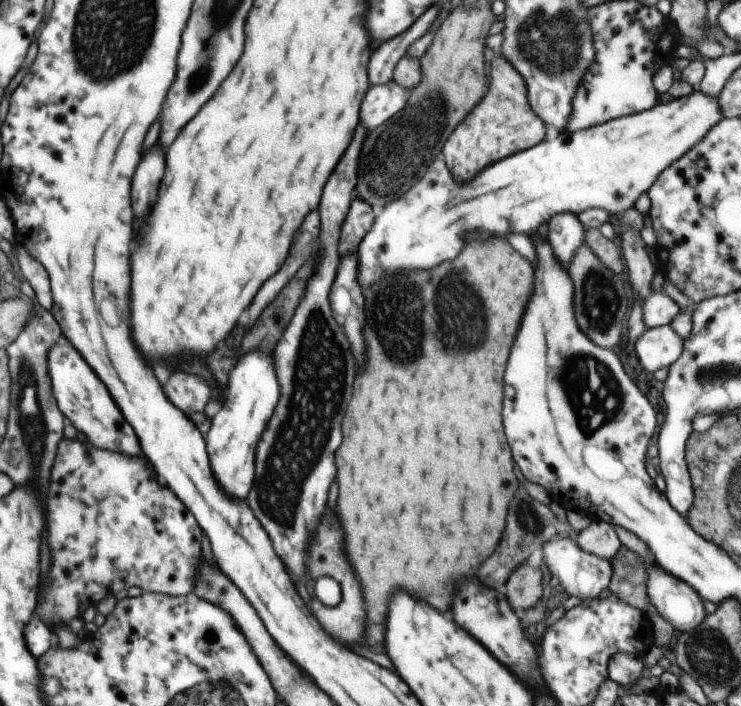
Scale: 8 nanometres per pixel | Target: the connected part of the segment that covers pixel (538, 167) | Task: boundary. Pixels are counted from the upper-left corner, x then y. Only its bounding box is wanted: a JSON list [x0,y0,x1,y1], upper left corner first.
[358,90,723,290]

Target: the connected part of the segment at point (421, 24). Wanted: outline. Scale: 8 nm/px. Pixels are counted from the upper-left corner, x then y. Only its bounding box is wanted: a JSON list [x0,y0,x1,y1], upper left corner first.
[368,2,441,86]

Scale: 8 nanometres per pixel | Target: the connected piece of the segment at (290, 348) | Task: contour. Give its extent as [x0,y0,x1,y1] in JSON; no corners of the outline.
[248,124,366,578]

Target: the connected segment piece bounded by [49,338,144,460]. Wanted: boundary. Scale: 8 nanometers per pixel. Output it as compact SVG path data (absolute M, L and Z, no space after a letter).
M62 338L60 344L50 350L49 370L54 398L58 400L58 408L62 408L64 416L74 424L78 432L86 434L86 438L96 448L112 450L112 452L128 454L128 456L138 456L144 460L144 452L138 444L138 436L134 434L134 428L124 420L122 412L118 410L112 396L108 394L106 386L92 372L92 368L84 362L84 358L68 344L66 338Z

